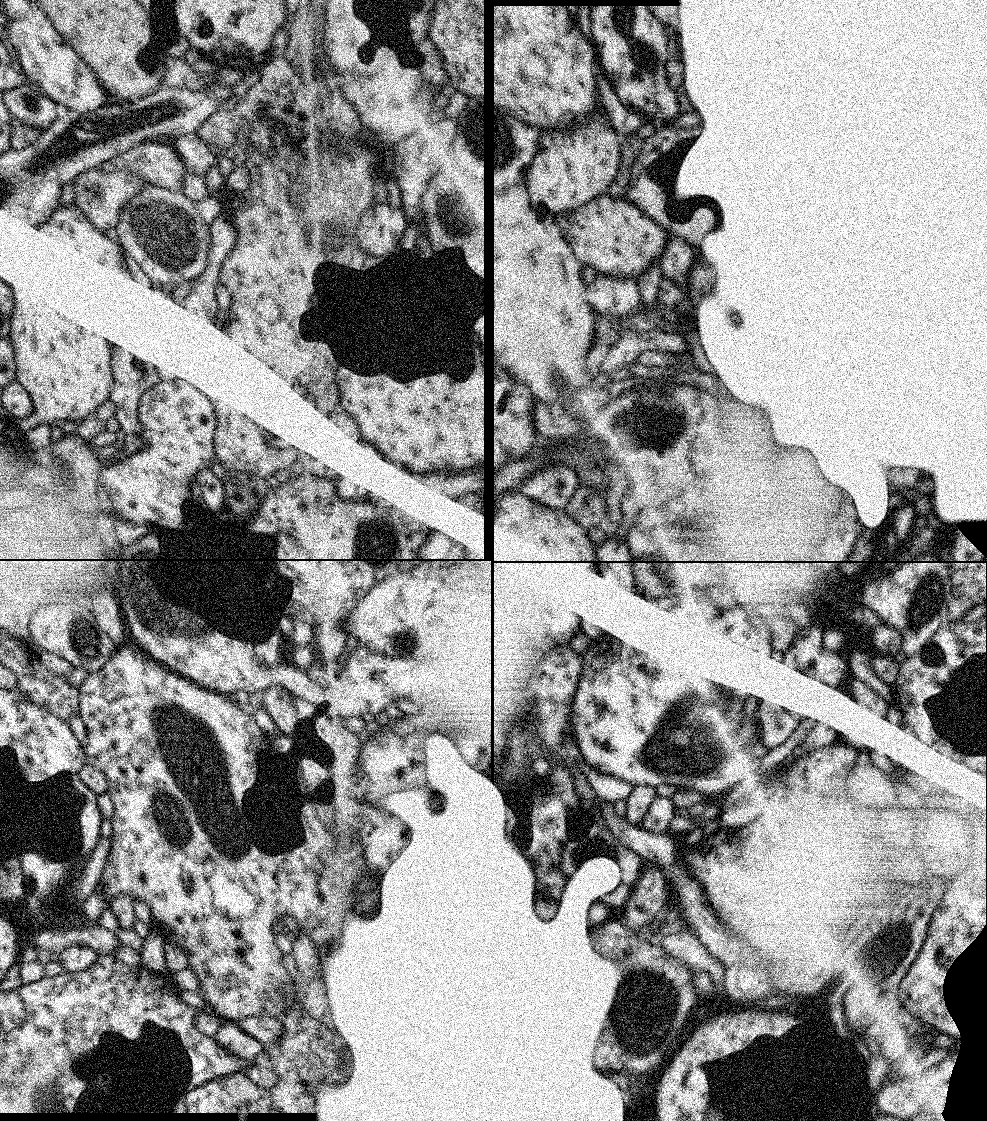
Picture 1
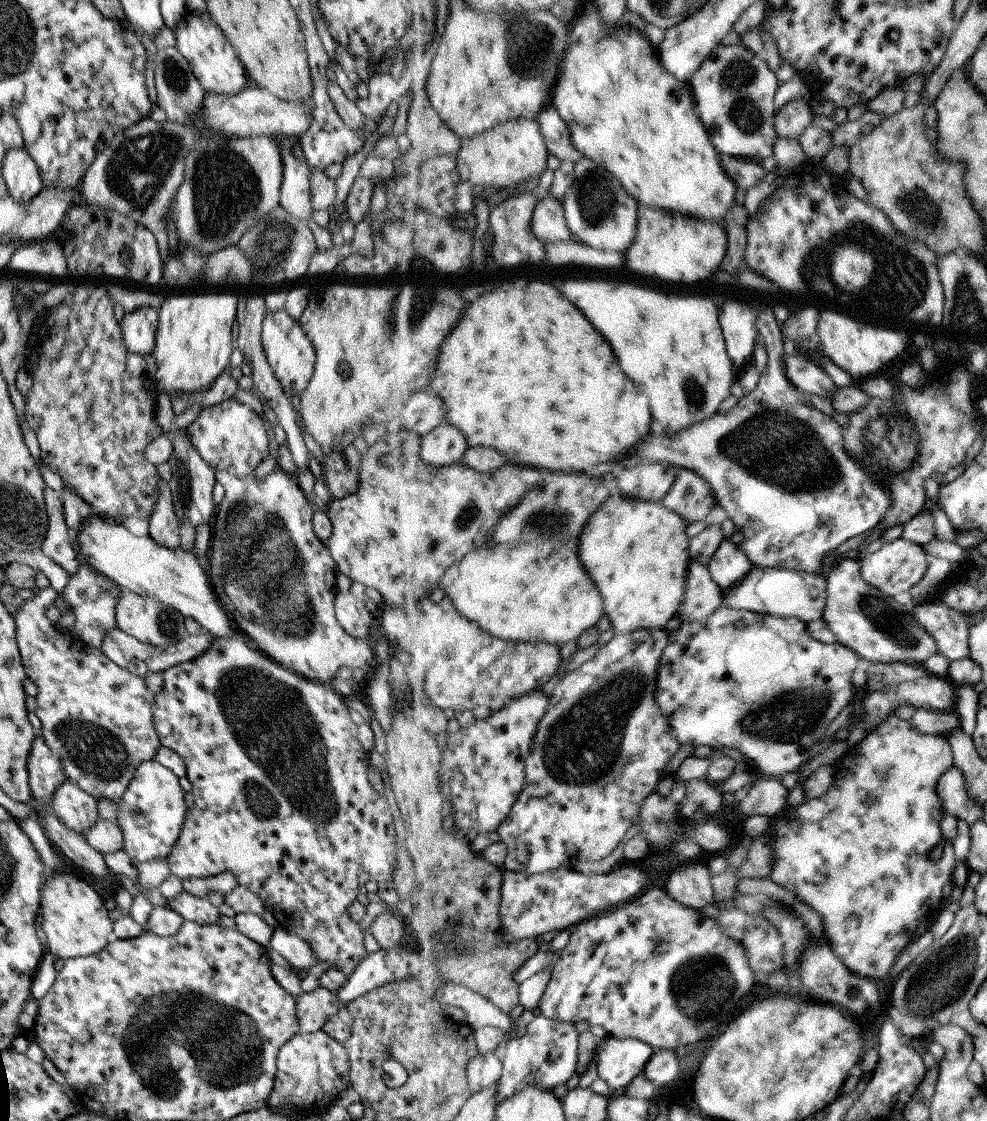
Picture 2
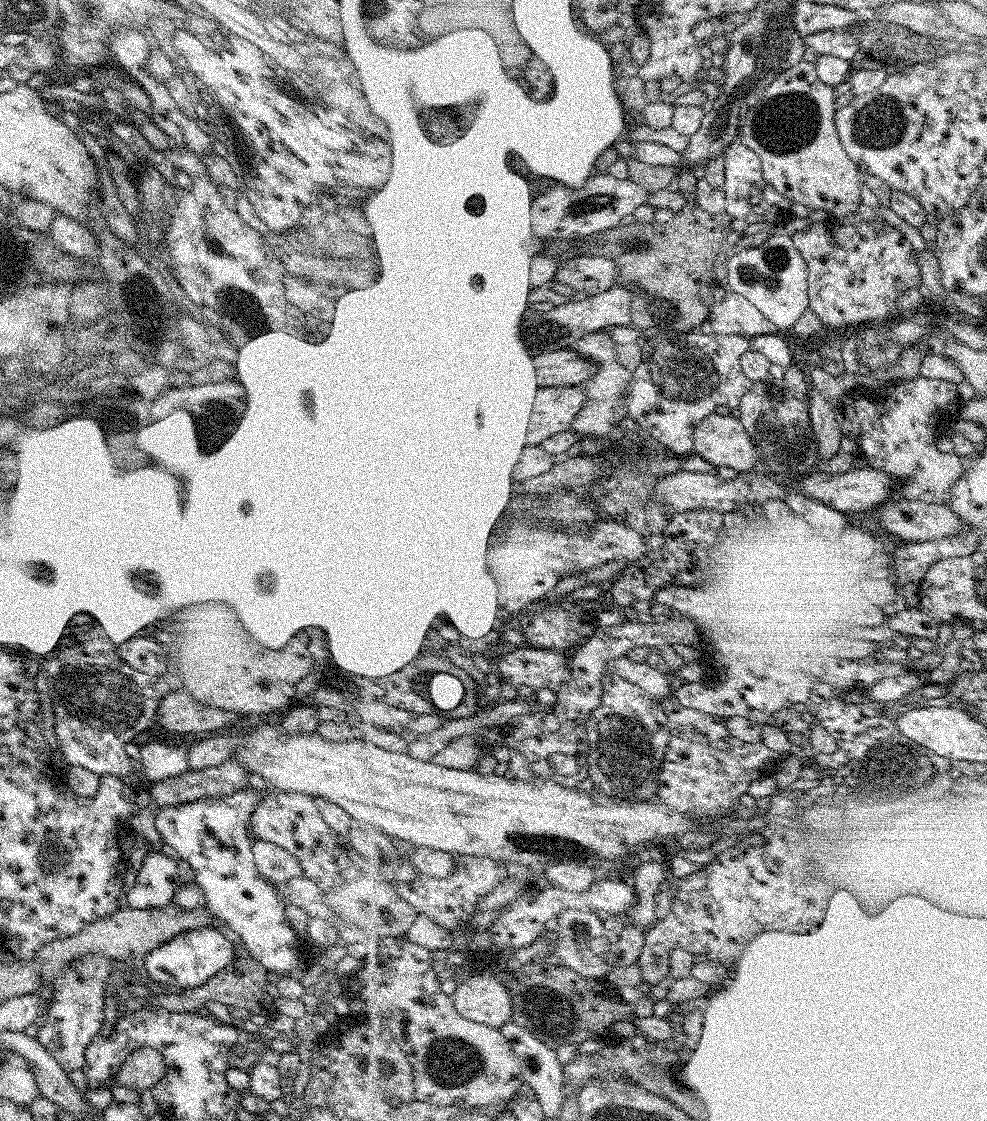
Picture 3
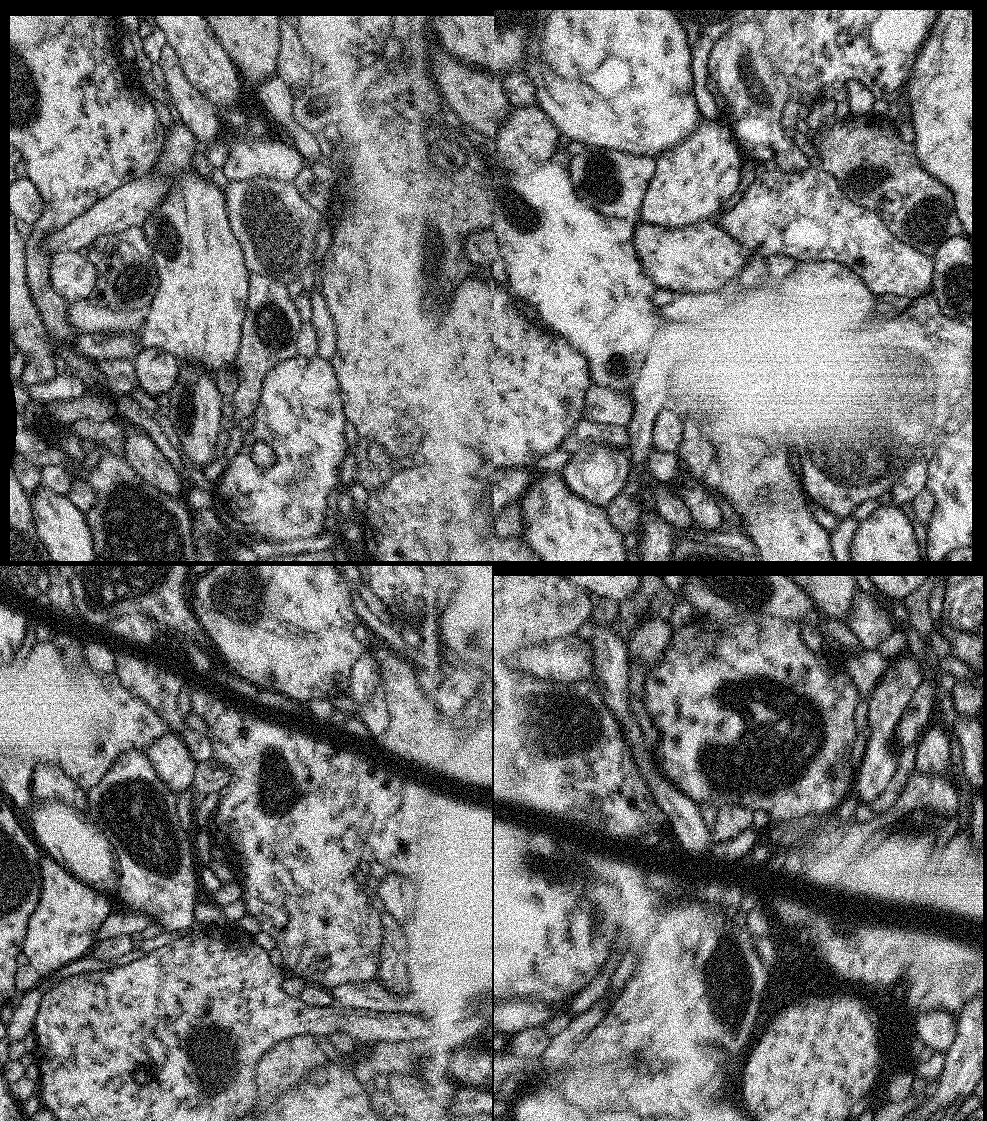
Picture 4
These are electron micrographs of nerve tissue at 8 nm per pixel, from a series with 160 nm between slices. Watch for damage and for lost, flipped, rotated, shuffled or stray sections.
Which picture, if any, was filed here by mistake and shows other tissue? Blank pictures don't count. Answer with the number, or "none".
3

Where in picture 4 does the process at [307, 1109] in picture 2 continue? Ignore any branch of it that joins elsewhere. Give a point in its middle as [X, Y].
[284, 1066]

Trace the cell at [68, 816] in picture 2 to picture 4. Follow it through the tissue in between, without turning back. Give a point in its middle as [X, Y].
[49, 783]

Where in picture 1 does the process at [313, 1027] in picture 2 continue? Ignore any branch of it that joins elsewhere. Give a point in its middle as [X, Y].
[230, 1036]

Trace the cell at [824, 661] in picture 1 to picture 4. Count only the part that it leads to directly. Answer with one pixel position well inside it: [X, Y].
[882, 759]

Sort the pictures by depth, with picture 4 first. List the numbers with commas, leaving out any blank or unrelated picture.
4, 1, 2

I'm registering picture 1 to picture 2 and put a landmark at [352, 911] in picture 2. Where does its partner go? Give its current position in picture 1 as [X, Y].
[267, 943]

